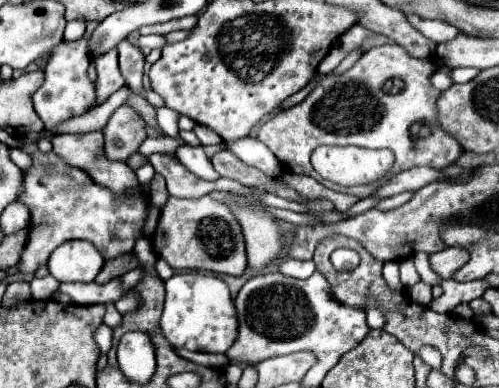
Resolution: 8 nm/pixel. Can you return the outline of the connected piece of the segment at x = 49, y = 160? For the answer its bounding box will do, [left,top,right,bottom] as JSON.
[16,151,150,273]

